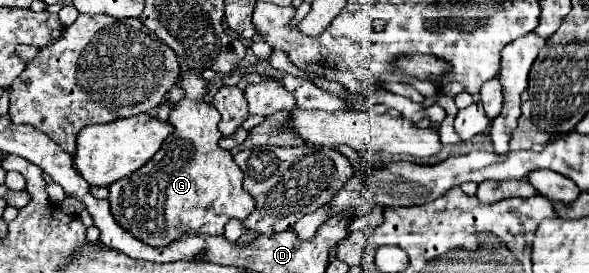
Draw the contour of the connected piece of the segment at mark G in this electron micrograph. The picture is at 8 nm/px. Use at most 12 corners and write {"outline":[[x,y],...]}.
{"outline":[[182,72],[174,132],[108,188],[150,246],[218,236],[254,210],[218,146],[208,82]]}

